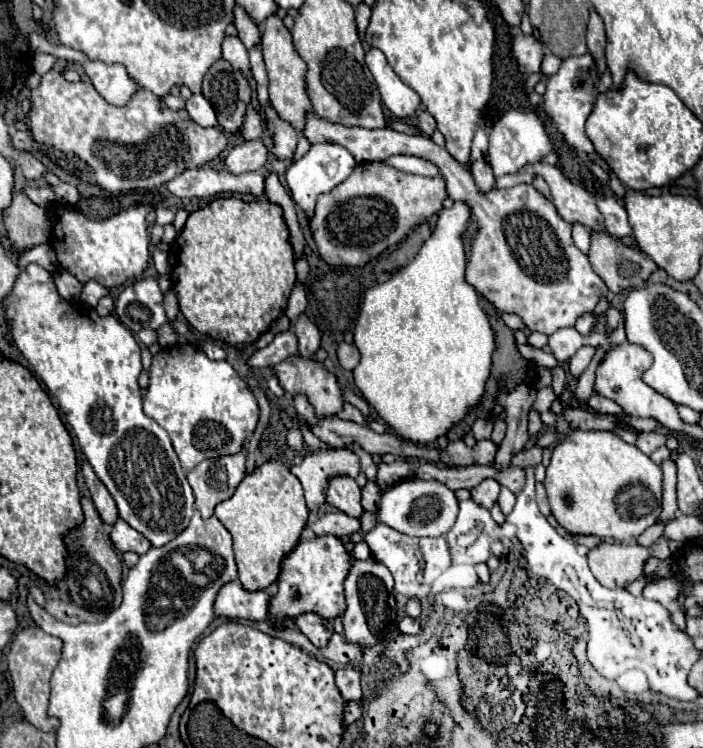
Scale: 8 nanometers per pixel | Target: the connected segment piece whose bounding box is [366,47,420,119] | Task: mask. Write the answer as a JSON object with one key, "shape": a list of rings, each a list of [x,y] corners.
{"shape":[[[366,47],[366,67],[370,69],[370,73],[376,81],[382,103],[398,119],[408,119],[418,111],[418,107],[420,107],[418,93],[400,81],[400,77],[386,63],[386,57],[380,49]]]}

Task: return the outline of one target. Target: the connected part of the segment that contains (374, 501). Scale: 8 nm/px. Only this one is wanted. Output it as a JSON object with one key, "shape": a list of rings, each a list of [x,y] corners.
{"shape":[[[368,481],[362,487],[362,509],[364,511],[376,511],[380,501],[380,487],[376,485],[376,481]]]}

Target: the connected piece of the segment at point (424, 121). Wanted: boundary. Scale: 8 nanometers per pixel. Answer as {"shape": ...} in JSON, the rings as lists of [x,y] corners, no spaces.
{"shape":[[[420,111],[420,113],[418,113],[418,127],[420,127],[426,135],[432,135],[432,131],[436,129],[436,121],[434,121],[434,117],[432,117],[428,111]]]}

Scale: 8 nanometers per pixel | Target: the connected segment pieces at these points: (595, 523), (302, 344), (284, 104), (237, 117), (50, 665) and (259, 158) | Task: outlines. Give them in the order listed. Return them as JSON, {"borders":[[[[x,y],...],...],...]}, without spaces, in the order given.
{"borders":[[[[574,429],[566,435],[554,449],[550,465],[546,467],[544,487],[548,491],[548,501],[556,521],[576,535],[598,535],[612,537],[618,541],[638,539],[642,531],[658,521],[662,511],[662,471],[660,467],[644,455],[636,445],[626,443],[612,431],[580,431]]],[[[302,313],[294,323],[294,333],[298,337],[300,357],[312,357],[314,351],[320,347],[320,331],[318,331],[318,327]]],[[[270,15],[264,21],[264,33],[262,33],[262,51],[264,51],[264,63],[268,71],[268,93],[270,93],[270,105],[278,113],[278,117],[286,123],[290,123],[298,133],[304,131],[306,125],[306,113],[312,111],[312,103],[308,99],[306,91],[306,63],[300,59],[292,45],[292,35],[284,27],[282,19],[276,15]]],[[[220,59],[206,73],[202,95],[212,103],[222,131],[238,133],[252,95],[246,77],[228,61]]],[[[30,625],[26,629],[22,629],[16,639],[10,645],[10,653],[8,653],[8,671],[12,677],[12,687],[14,687],[14,697],[22,709],[22,715],[28,723],[36,725],[36,729],[40,731],[50,731],[56,729],[60,725],[60,721],[56,717],[50,717],[46,713],[48,709],[48,693],[50,693],[50,677],[54,667],[60,661],[60,653],[62,653],[62,641],[58,637],[52,637],[48,633],[44,633],[38,625]]],[[[256,139],[256,141],[246,141],[238,147],[234,147],[224,165],[230,173],[246,173],[246,171],[258,171],[264,167],[268,159],[268,147],[264,145],[262,139]]]]}

